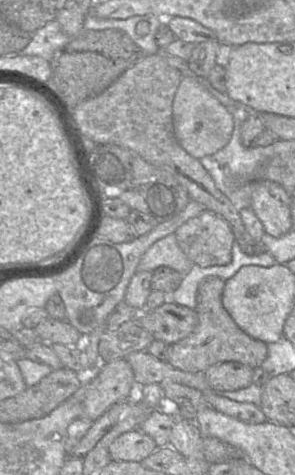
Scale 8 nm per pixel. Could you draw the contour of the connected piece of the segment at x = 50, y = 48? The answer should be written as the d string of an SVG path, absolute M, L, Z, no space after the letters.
M54 19L33 33L30 43L21 54L41 57L51 64L54 55L60 52L69 41L61 24Z

